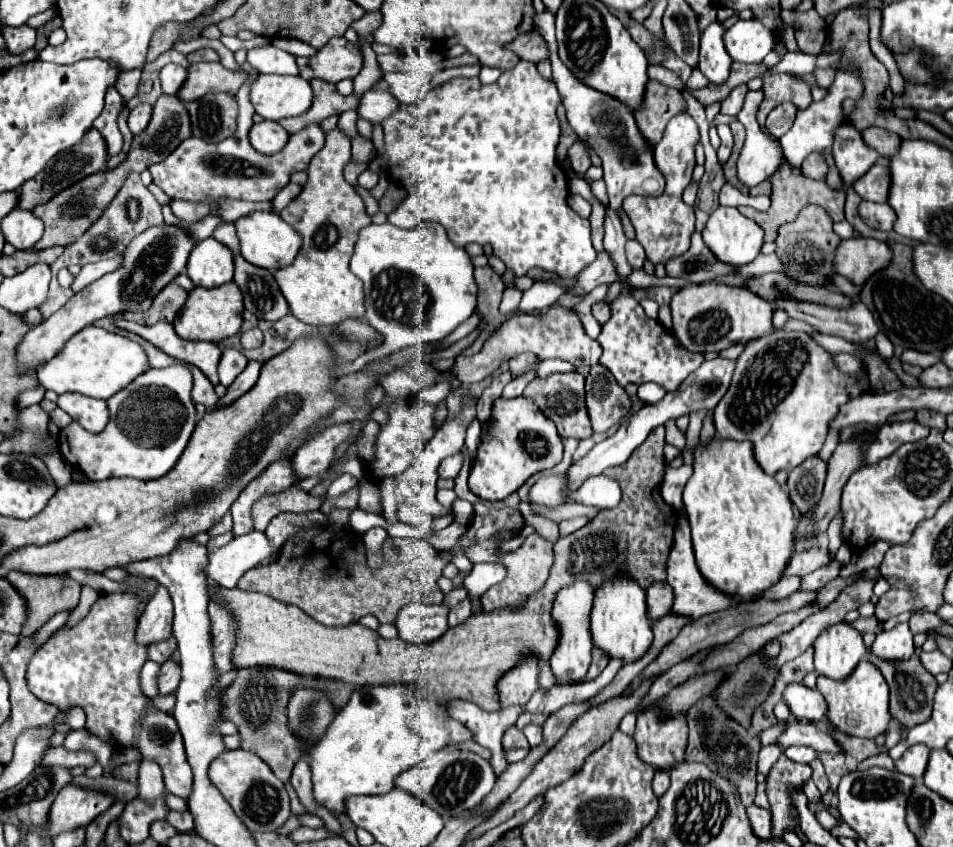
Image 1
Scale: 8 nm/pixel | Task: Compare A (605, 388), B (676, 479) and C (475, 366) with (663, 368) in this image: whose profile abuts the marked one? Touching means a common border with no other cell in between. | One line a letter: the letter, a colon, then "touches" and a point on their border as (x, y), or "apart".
A: touches (611, 374)
B: apart
C: touches (600, 349)

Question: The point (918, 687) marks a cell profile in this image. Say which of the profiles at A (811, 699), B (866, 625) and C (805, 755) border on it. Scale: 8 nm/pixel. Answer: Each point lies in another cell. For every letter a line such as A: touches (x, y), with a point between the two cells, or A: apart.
A: apart
B: apart
C: apart

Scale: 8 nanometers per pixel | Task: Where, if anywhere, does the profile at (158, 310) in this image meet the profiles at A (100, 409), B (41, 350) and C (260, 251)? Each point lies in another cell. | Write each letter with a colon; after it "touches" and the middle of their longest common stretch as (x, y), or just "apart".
A: apart
B: touches (151, 303)
C: apart

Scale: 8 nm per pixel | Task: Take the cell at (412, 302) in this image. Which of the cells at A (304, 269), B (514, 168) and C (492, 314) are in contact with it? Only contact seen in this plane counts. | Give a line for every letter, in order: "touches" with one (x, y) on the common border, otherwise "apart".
A: touches (355, 274)
B: touches (428, 222)
C: touches (476, 288)

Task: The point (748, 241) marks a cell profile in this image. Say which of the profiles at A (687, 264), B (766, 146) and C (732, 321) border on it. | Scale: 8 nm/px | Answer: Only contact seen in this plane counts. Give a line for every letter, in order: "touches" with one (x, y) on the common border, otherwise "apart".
A: touches (715, 254)
B: apart
C: apart

